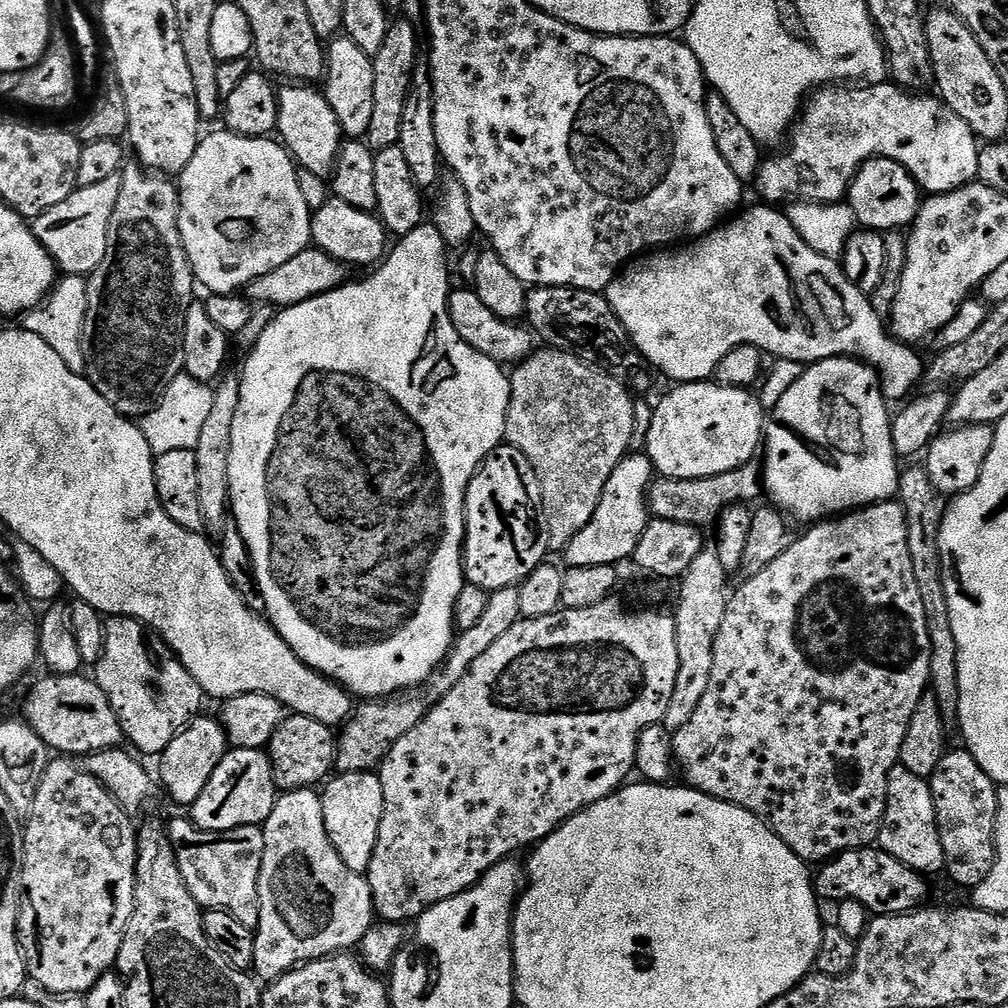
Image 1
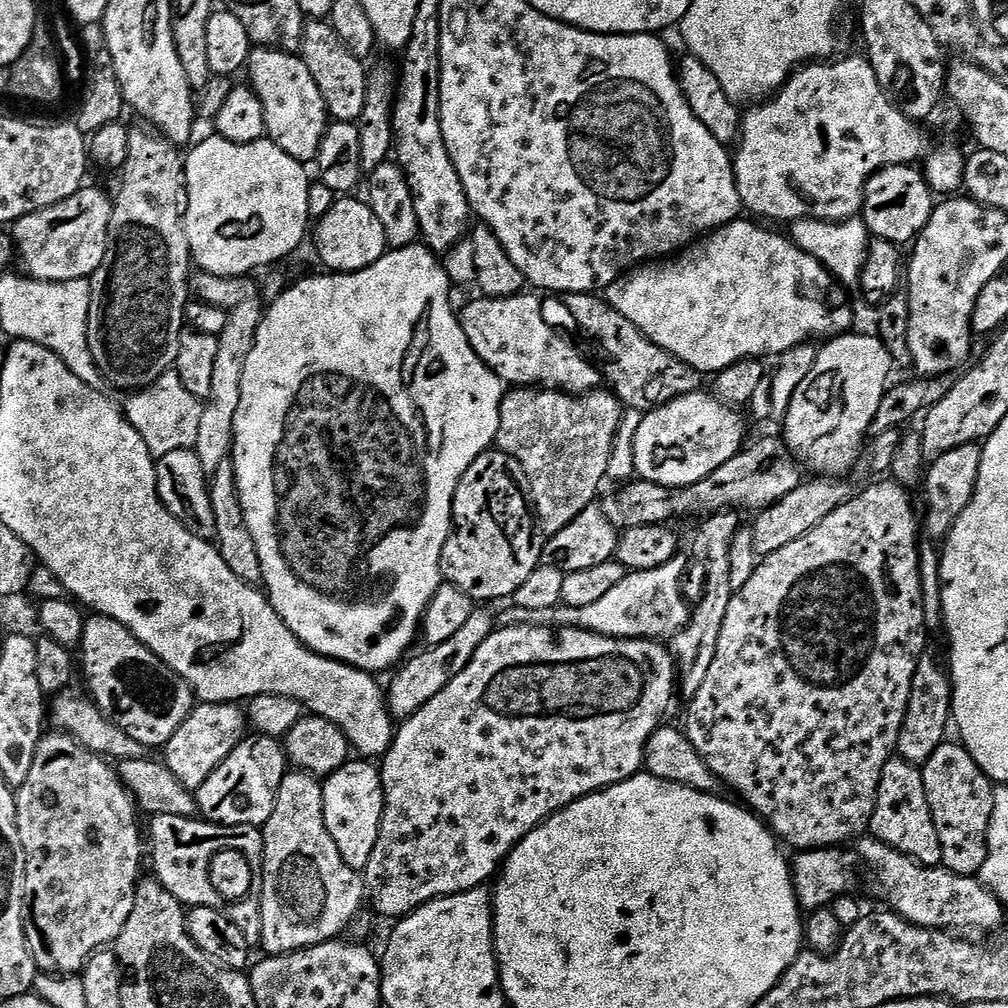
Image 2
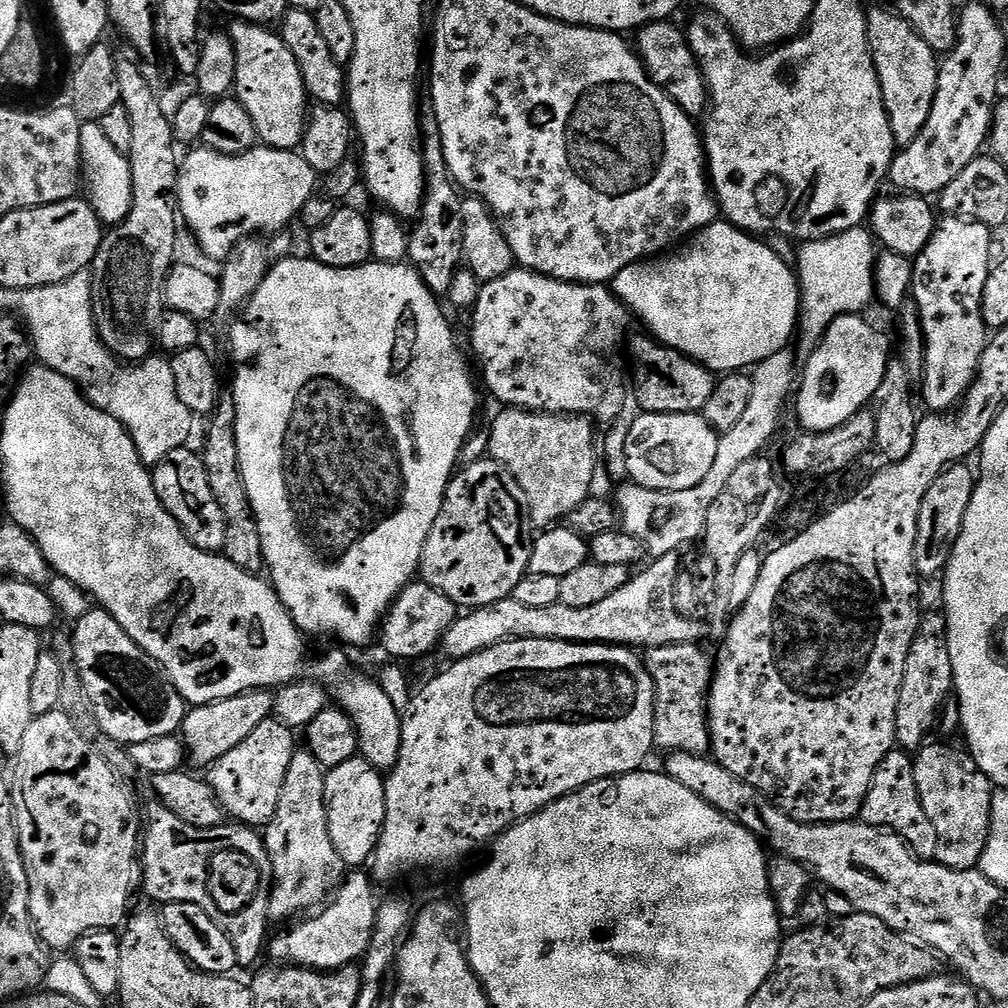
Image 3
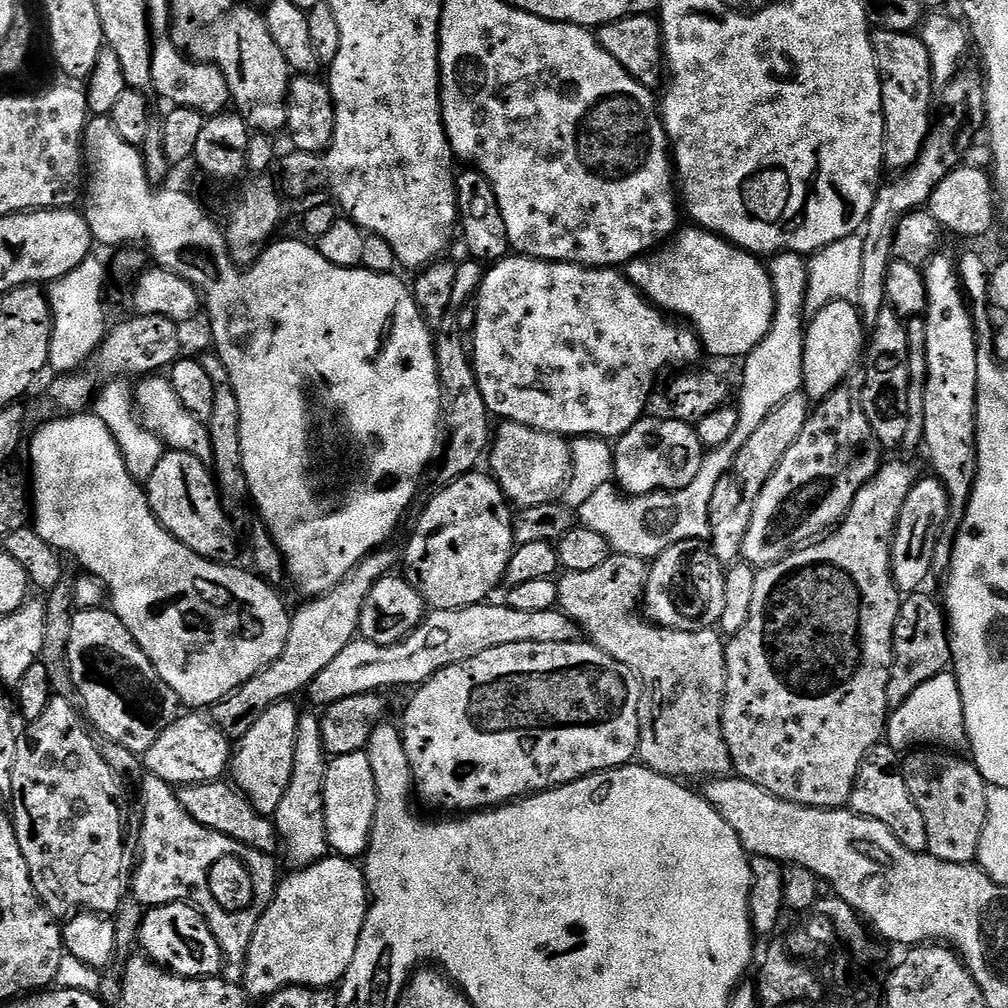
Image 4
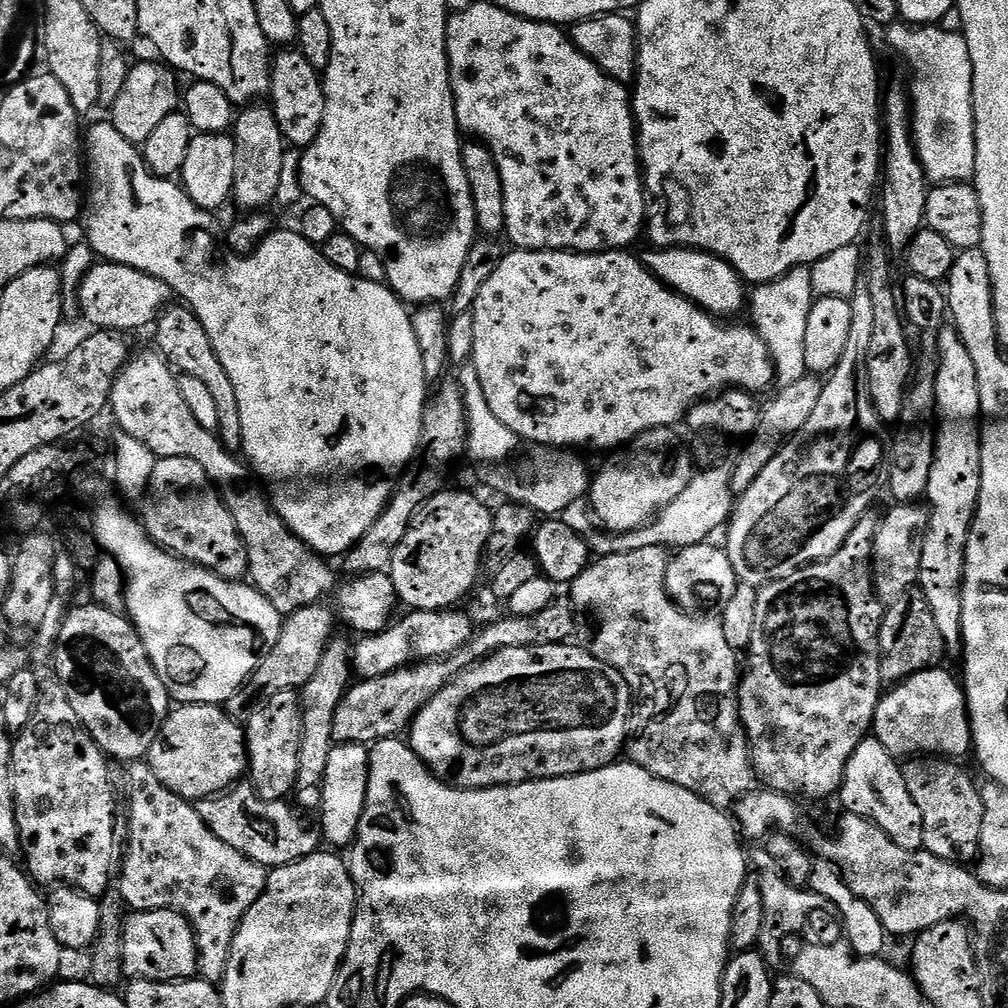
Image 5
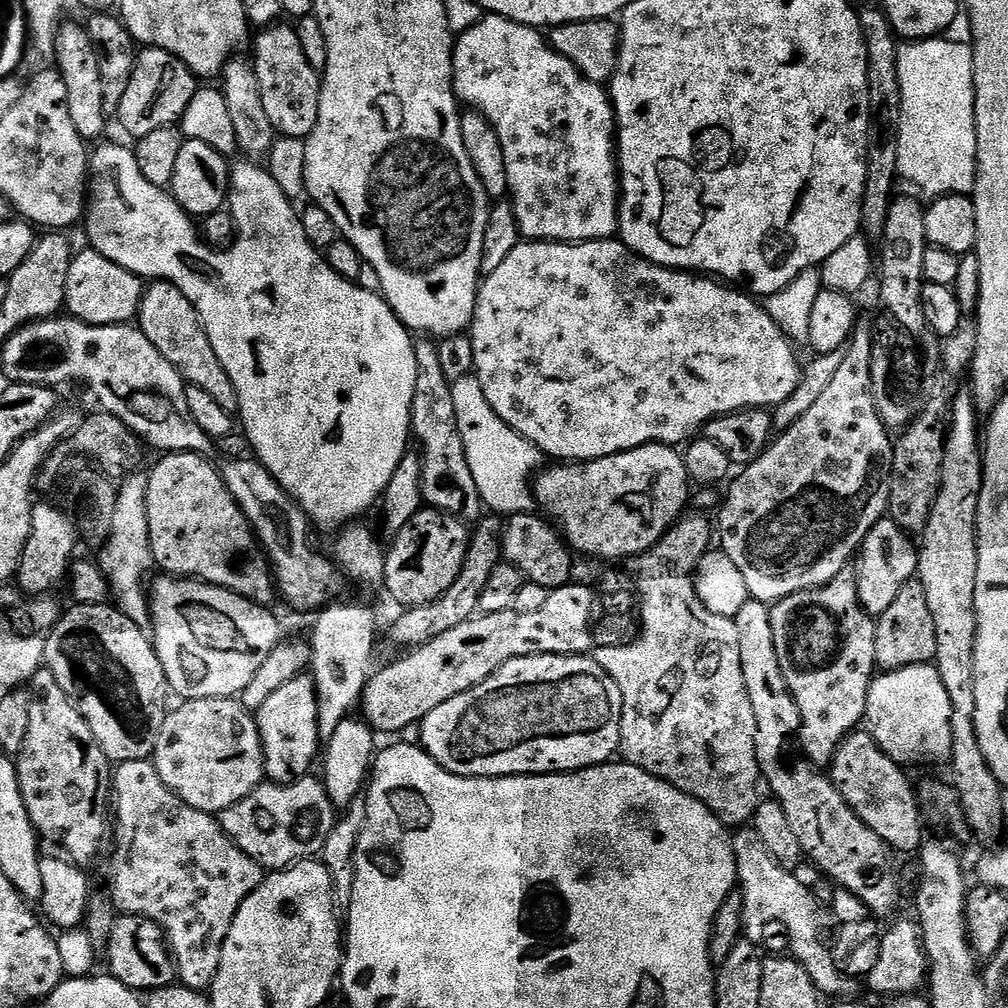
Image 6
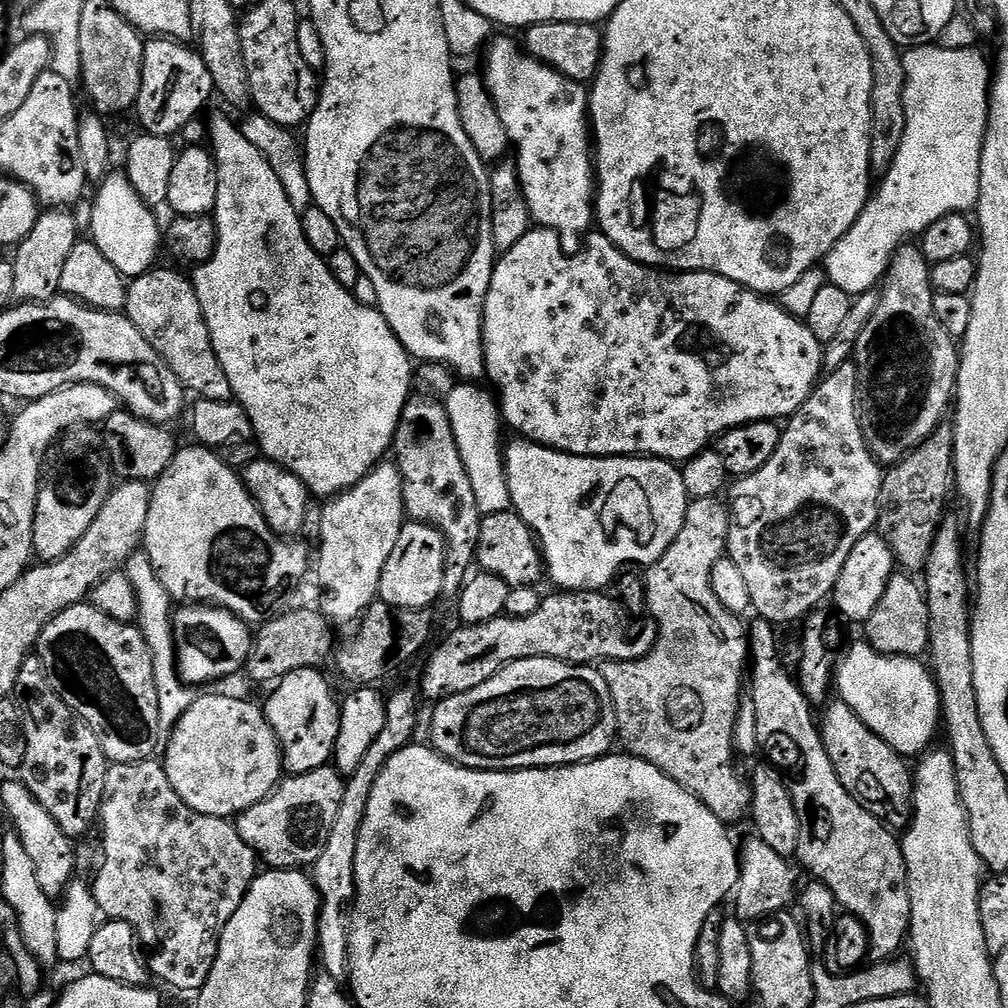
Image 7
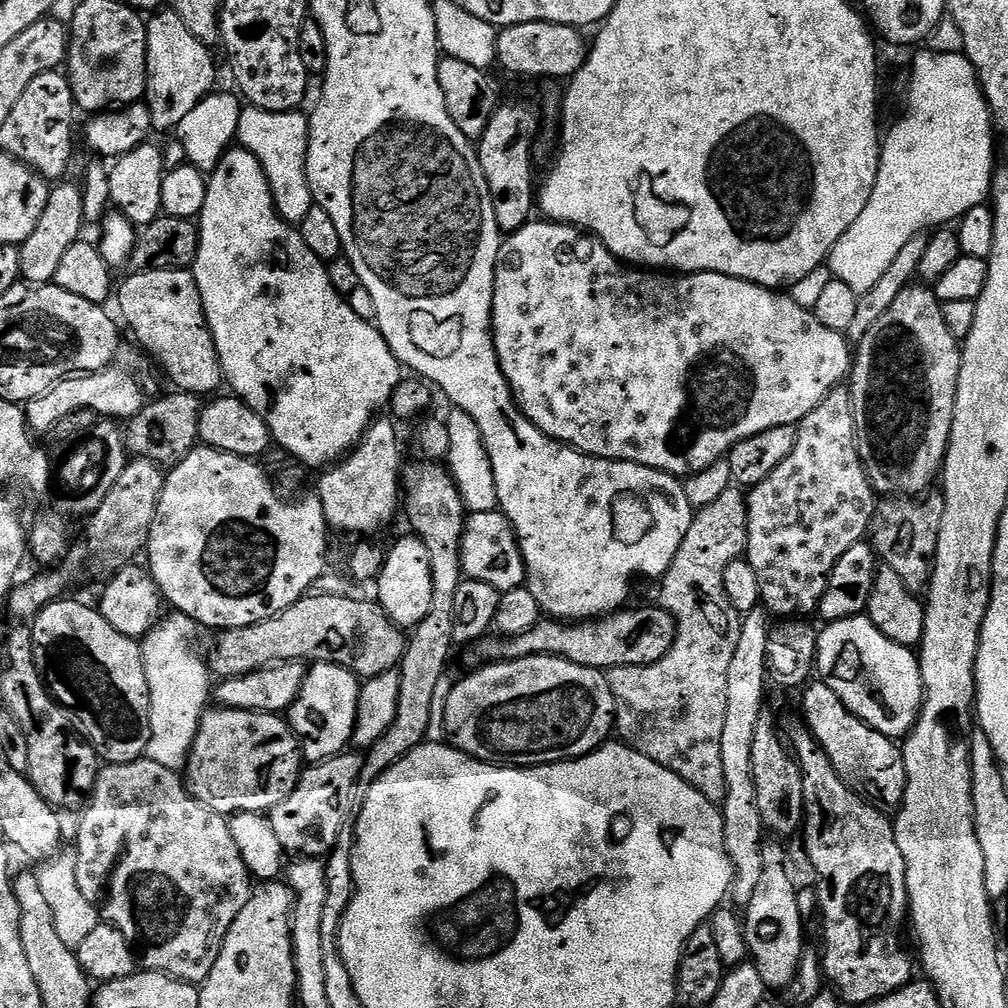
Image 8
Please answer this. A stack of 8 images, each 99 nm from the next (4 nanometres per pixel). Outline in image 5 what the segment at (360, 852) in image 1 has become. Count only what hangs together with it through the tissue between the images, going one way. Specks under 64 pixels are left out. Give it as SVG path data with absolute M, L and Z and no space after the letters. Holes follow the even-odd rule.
M336 744L330 750L330 758L326 762L326 778L320 788L322 802L318 809L318 827L323 839L333 844L329 844L333 849L347 849L360 829L368 793L368 754L369 749L362 744Z

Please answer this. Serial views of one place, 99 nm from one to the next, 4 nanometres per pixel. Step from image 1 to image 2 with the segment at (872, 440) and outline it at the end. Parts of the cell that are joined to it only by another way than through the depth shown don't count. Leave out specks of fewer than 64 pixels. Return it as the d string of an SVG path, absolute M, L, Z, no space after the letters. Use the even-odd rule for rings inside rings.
M852 335L833 336L825 343L828 344L825 348L821 347L817 351L814 370L810 370L810 374L802 381L802 386L798 386L790 402L790 410L782 421L782 439L793 457L806 468L808 464L812 474L821 477L847 476L859 465L862 449L870 436L869 429L874 422L874 414L878 414L878 406L882 406L884 393L890 387L888 375L894 372L890 354L886 354L886 346L882 346L879 336Z

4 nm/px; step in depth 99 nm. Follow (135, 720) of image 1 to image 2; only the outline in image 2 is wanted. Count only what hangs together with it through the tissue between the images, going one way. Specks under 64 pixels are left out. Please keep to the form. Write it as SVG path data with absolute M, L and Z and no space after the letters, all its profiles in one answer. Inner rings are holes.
M89 615L84 622L84 633L78 652L79 655L84 655L82 676L84 672L85 678L88 679L87 691L96 705L106 713L108 719L113 720L122 730L126 730L126 734L130 734L134 742L142 742L145 749L163 749L174 734L174 730L178 730L178 726L182 726L182 722L186 722L186 718L192 713L192 687L178 673L170 670L166 662L159 660L122 622L109 616Z

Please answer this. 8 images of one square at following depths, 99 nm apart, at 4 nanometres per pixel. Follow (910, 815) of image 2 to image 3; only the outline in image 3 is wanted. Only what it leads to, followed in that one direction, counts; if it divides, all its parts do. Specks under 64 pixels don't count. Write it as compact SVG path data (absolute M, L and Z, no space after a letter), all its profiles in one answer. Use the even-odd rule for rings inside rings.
M904 750L890 751L886 758L882 758L878 770L874 770L874 778L870 782L870 790L864 799L859 819L875 828L893 832L919 860L935 861L938 834L934 834L934 826L930 818L926 818L926 810L922 810L922 798L918 798L918 786L914 786L912 762L913 757Z

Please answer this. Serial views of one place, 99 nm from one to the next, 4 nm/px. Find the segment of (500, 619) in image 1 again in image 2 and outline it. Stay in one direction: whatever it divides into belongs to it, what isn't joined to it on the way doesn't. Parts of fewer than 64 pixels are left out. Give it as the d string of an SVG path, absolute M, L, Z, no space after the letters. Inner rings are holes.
M473 607L466 626L462 626L462 630L456 631L447 642L429 647L424 650L428 652L420 652L417 656L409 655L395 669L396 677L386 684L386 699L388 711L397 721L403 722L414 714L418 714L418 710L422 710L422 706L426 706L426 702L430 702L430 698L434 698L434 694L446 690L446 686L450 686L450 682L454 682L454 678L458 678L458 674L462 674L462 670L466 670L466 666L470 666L470 658L474 658L474 654L478 654L478 646L482 646L482 642L486 642L486 638L490 638L490 634L495 632L498 627L498 616L495 616L488 608L491 607Z

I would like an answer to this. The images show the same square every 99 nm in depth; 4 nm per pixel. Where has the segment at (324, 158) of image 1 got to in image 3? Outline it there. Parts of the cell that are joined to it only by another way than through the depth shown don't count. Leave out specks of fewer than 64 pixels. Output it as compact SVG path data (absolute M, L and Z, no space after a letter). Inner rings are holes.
M236 22L233 25L230 35L232 45L236 48L235 99L239 100L242 106L246 106L246 114L254 118L254 130L261 145L276 148L279 152L299 149L308 125L310 97L302 80L302 70L298 70L298 62L294 54L286 50L286 42L271 27L243 22Z

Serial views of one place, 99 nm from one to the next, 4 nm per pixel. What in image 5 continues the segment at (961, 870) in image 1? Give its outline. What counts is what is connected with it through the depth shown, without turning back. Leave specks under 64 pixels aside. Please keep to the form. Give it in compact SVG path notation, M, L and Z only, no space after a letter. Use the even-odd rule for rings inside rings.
M931 754L912 758L903 765L906 778L906 790L910 790L910 798L918 805L922 814L922 830L924 831L923 851L934 854L951 864L971 865L980 855L980 839L982 838L982 818L984 803L980 797L981 785L972 781L972 776L963 768L963 763L952 758L941 758Z

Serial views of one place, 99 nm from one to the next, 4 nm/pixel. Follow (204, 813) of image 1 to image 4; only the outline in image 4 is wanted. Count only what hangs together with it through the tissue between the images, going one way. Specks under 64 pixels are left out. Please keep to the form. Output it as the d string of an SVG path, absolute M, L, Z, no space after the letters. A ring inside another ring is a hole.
M287 699L270 706L270 710L266 710L266 714L262 714L262 718L258 718L258 722L254 722L254 726L250 726L250 730L246 730L246 734L239 737L240 749L237 752L235 749L230 760L231 783L244 793L244 797L251 802L254 810L267 817L271 817L278 810L278 802L282 802L282 794L286 794L286 786L290 786L290 774L294 774L294 746L301 709L295 708L292 703L291 699Z

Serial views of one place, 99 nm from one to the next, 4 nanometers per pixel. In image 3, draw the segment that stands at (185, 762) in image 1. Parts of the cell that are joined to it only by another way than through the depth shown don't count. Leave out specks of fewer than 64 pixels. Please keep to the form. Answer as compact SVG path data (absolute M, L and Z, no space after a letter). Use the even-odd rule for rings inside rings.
M257 690L243 692L234 698L215 700L209 704L197 704L189 707L184 713L184 723L181 724L179 735L184 741L186 756L201 770L207 769L222 754L230 754L238 742L243 742L247 736L262 722L266 722L274 712L276 697L271 691Z

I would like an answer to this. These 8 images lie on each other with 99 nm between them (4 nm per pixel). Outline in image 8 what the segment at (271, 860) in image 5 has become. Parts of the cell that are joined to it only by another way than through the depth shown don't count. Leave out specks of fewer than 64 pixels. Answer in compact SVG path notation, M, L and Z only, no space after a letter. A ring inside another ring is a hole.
M348 750L320 764L305 767L290 798L278 802L278 806L267 813L268 825L274 830L285 853L300 858L324 858L332 851L342 826L349 823L352 795L358 792L364 762L355 754L355 751Z

